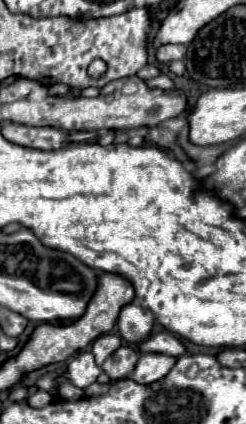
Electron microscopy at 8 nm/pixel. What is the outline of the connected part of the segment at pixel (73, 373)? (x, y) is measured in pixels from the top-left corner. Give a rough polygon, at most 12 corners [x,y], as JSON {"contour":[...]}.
{"contour":[[82,351],[68,363],[64,377],[84,389],[102,369],[90,351]]}

